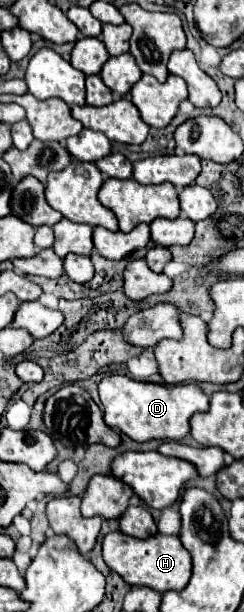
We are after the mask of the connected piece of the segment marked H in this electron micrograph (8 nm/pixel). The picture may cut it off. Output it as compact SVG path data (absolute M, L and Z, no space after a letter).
M109 532L103 538L103 558L111 570L123 576L127 584L135 586L149 586L153 590L159 590L161 594L167 590L181 590L191 578L191 556L183 548L177 534L153 534L145 540L137 540L133 536L127 536L123 532Z

